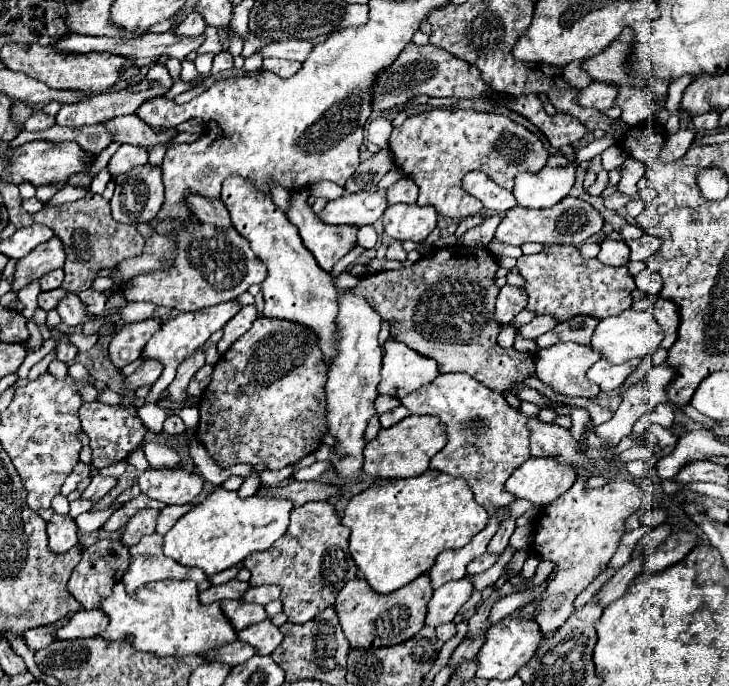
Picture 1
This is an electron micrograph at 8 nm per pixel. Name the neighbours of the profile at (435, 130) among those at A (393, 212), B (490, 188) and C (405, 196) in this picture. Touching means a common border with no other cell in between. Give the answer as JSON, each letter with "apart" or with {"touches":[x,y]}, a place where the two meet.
{"A":{"touches":[429,205]},"B":{"touches":[486,176]},"C":{"touches":[416,184]}}

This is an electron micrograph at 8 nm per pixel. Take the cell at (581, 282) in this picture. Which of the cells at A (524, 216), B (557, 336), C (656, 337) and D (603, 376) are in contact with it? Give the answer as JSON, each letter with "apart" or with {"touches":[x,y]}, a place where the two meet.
{"A":{"touches":[562,244]},"B":{"touches":[579,315]},"C":{"touches":[615,314]},"D":"apart"}

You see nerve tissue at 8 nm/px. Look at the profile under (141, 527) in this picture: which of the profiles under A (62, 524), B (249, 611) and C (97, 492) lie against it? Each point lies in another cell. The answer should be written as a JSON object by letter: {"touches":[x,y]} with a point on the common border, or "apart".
{"A":"apart","B":"apart","C":"apart"}

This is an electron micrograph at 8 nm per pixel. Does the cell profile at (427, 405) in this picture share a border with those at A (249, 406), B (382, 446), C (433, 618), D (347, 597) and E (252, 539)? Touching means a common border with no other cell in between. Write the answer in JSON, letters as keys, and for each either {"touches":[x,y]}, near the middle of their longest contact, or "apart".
{"A":"apart","B":{"touches":[443,427]},"C":{"touches":[449,580]},"D":{"touches":[430,580]},"E":"apart"}

